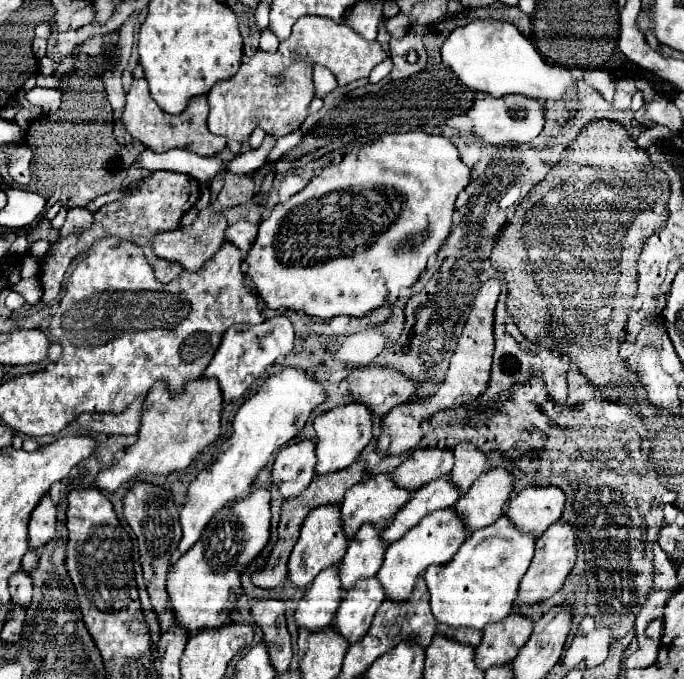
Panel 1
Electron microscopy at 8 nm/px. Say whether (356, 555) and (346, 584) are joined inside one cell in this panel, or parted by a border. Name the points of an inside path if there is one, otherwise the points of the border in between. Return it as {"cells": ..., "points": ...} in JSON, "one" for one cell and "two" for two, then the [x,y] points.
{"cells":"one","points":[[351,570]]}

